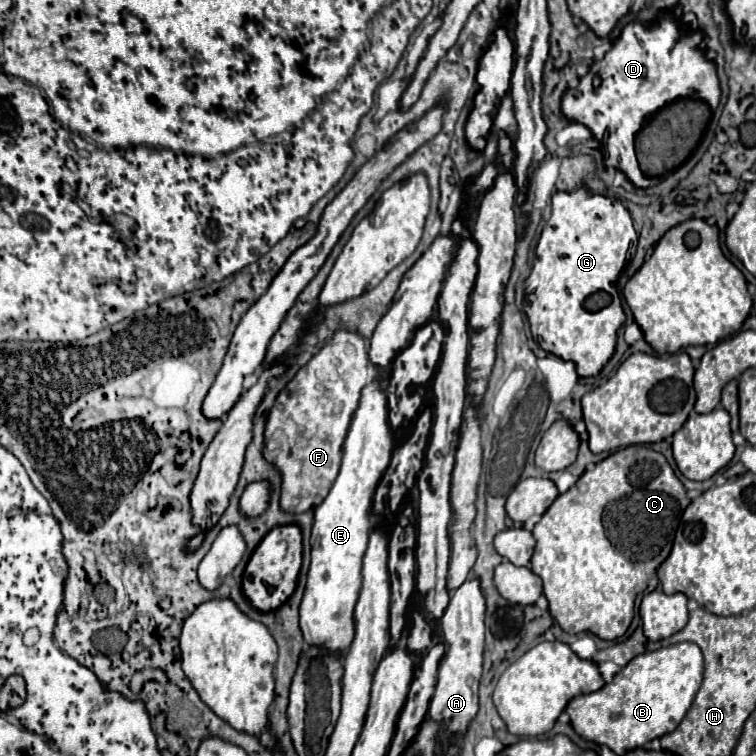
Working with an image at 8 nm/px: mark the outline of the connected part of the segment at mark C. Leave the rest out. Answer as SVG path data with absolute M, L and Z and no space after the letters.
M645 445L611 453L551 503L533 527L537 547L531 571L543 579L549 611L565 633L591 631L599 639L625 635L635 615L635 597L669 557L679 519L689 503L667 459Z

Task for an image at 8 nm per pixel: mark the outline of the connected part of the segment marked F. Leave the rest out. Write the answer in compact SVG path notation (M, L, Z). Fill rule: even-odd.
M335 331L335 335L323 345L323 349L297 371L293 381L287 385L285 393L279 393L277 403L269 411L269 421L265 429L265 447L263 455L269 463L273 463L283 473L281 485L281 509L287 513L303 513L323 497L327 497L327 489L331 489L331 481L335 481L339 473L341 447L351 423L355 409L359 407L361 389L371 381L369 375L369 357L367 357L367 341L351 331Z

